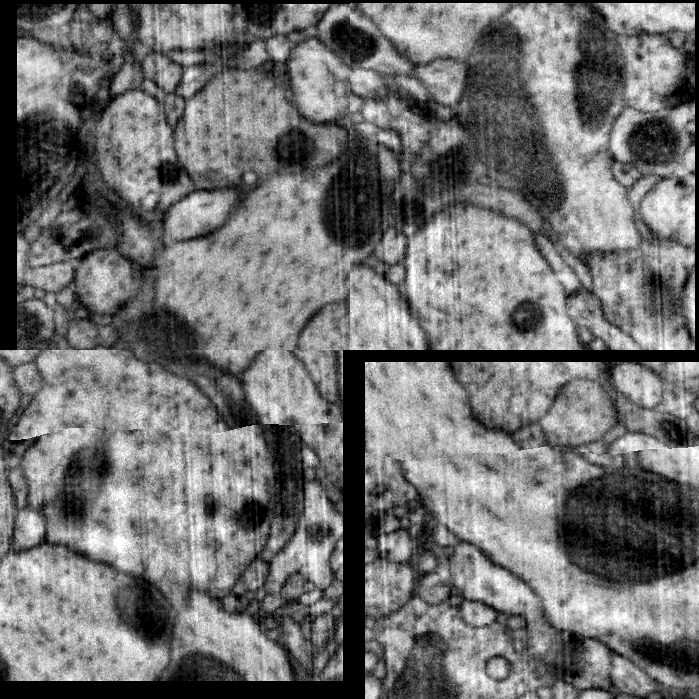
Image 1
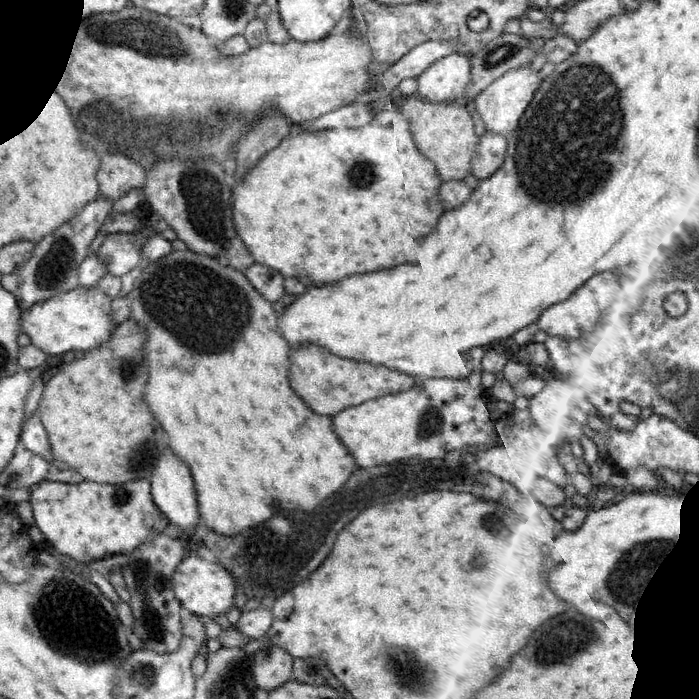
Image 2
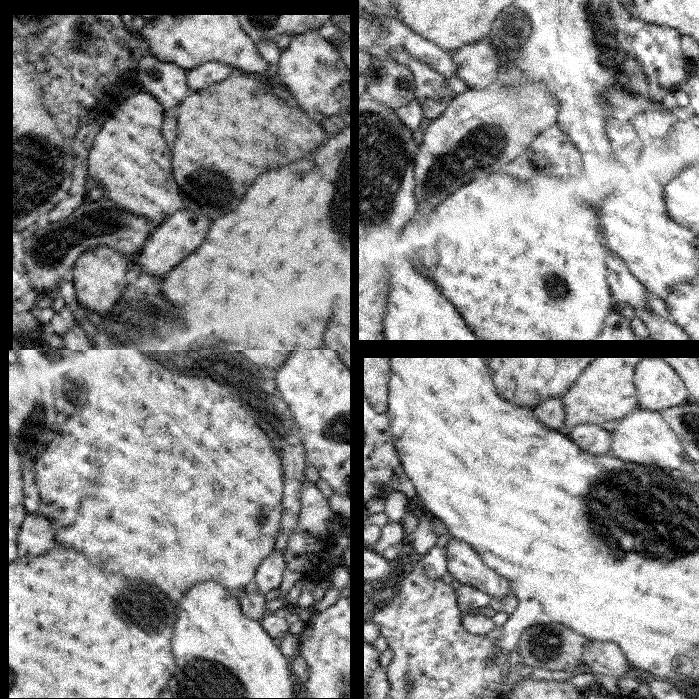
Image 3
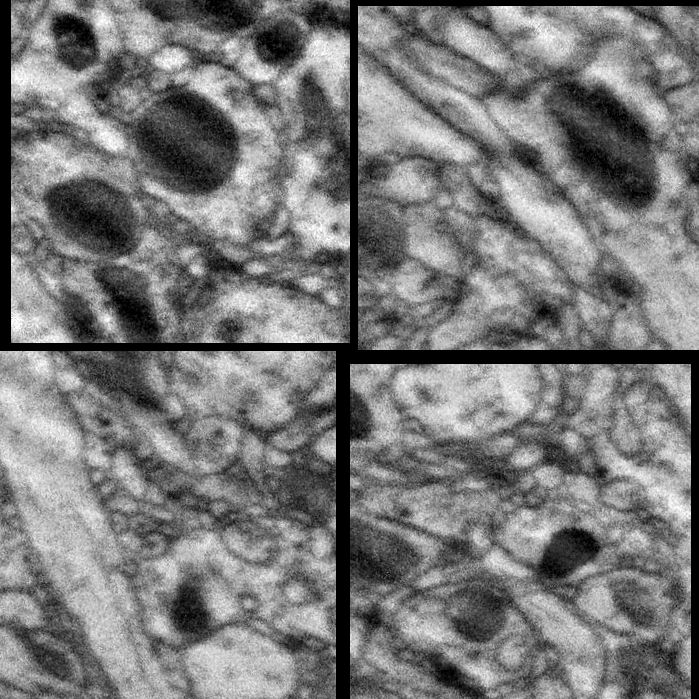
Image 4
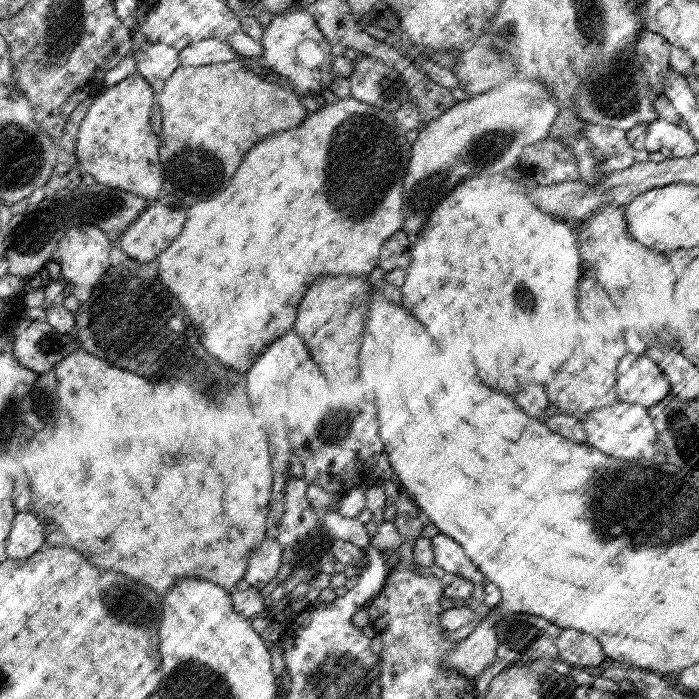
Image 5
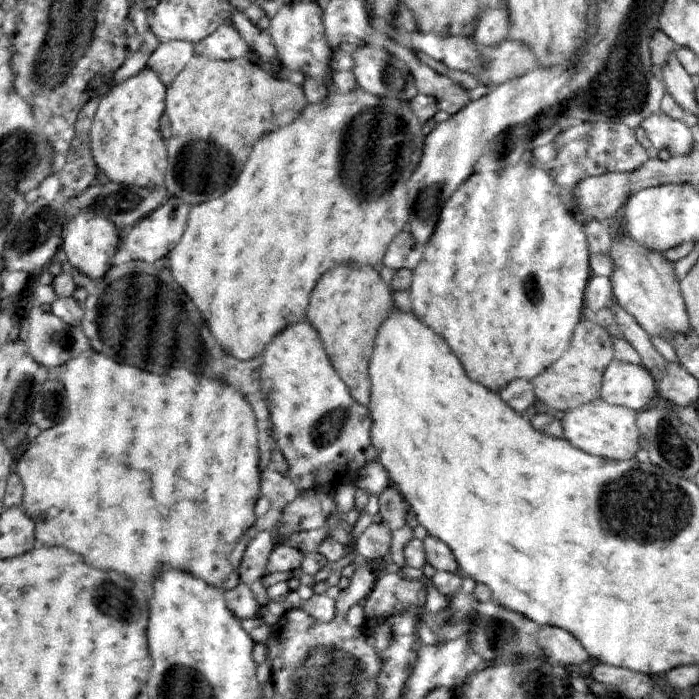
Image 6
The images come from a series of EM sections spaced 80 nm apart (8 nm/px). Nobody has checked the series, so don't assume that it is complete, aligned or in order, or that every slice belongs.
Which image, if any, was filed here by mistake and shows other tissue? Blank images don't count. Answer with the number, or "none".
4

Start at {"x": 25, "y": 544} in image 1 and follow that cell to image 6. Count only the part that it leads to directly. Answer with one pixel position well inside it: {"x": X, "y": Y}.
{"x": 15, "y": 534}

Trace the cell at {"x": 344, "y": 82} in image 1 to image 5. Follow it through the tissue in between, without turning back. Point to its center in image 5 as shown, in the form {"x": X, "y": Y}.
{"x": 309, "y": 74}

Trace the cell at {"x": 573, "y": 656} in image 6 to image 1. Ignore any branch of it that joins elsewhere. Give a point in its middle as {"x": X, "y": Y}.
{"x": 624, "y": 675}

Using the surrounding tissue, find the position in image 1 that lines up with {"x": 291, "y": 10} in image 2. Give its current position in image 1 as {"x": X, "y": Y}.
{"x": 658, "y": 196}

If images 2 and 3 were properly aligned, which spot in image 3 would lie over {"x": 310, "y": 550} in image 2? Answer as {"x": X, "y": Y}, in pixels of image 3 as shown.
{"x": 184, "y": 355}

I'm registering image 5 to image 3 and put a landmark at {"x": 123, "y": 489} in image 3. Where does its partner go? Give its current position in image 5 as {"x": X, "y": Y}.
{"x": 114, "y": 493}

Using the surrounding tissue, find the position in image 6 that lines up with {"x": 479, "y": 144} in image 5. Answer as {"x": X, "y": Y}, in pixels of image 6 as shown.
{"x": 489, "y": 142}

